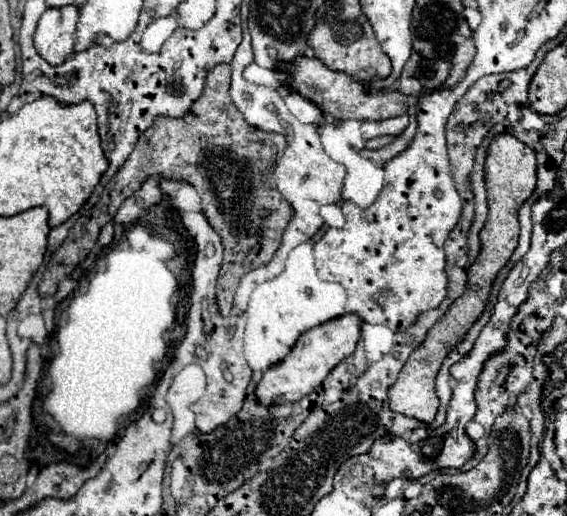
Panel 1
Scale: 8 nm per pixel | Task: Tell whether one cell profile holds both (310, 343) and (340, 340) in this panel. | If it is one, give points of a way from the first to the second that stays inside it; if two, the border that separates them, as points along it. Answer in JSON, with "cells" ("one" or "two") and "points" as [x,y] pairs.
{"cells":"one","points":[[325,345]]}

